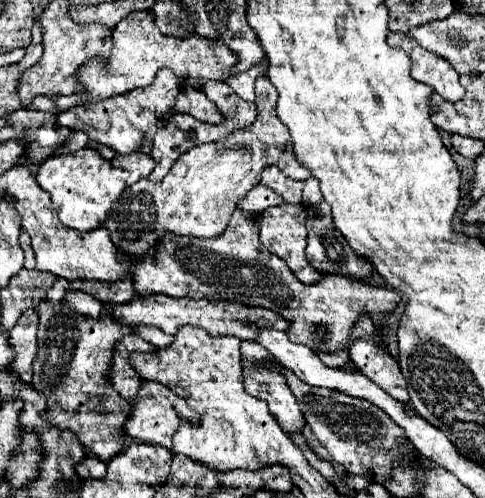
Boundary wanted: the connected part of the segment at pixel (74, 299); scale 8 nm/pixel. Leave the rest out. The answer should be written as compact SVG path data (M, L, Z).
M74 290L68 292L64 304L68 308L76 308L76 312L80 312L84 316L100 316L100 308L102 308L102 304L96 302L94 296L90 296L86 292L74 292Z

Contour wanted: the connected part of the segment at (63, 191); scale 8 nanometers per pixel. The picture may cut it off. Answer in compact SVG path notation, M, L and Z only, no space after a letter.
M82 148L78 152L58 154L40 164L36 180L46 192L50 192L60 222L68 228L88 232L102 226L104 216L110 212L114 200L124 192L128 174L114 168L94 148Z

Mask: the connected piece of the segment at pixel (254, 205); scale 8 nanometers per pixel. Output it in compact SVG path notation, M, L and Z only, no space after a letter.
M258 186L252 192L248 192L248 196L238 204L238 208L250 210L250 212L264 212L270 206L278 206L282 204L282 196L278 196L274 190L266 188L266 186Z

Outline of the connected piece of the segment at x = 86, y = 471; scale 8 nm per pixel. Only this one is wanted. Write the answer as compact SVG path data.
M86 458L82 464L76 466L76 472L78 476L82 476L84 480L86 478L104 478L106 476L106 462L102 460L96 460L96 458Z

